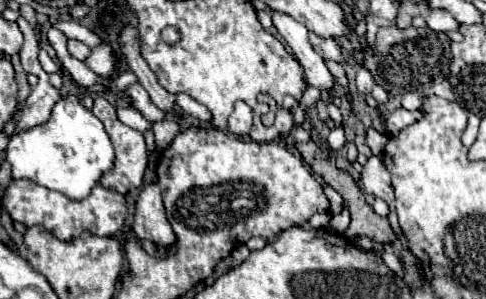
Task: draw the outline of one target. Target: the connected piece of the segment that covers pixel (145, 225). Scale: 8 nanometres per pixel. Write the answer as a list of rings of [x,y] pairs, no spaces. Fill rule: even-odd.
[[[155,181],[147,183],[137,195],[135,203],[135,221],[131,225],[139,239],[149,239],[157,243],[159,249],[173,245],[175,235],[165,217],[165,207],[161,201],[161,189]]]

